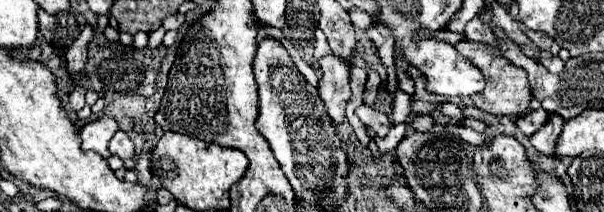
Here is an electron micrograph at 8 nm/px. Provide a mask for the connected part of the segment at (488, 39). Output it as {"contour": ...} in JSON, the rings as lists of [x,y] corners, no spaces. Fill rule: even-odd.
{"contour":[[[474,16],[474,18],[466,24],[464,32],[466,32],[466,38],[468,38],[470,42],[482,42],[482,44],[492,44],[492,46],[496,46],[496,38],[494,38],[490,26],[484,26],[484,22],[480,22],[478,16]]]}

